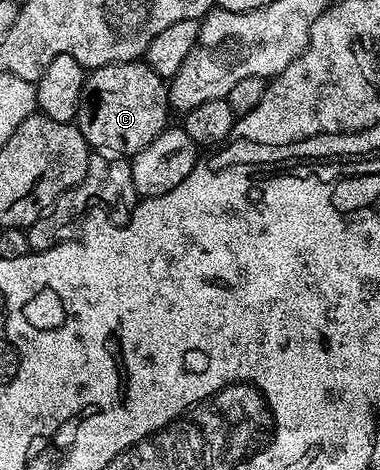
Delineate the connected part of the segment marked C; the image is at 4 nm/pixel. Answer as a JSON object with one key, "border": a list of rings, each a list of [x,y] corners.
{"border":[[[143,60],[116,62],[88,71],[75,125],[94,151],[108,152],[113,156],[132,156],[147,148],[147,144],[151,144],[155,136],[159,136],[167,129],[170,125],[169,114],[171,115],[171,107],[166,79],[158,76]]]}

